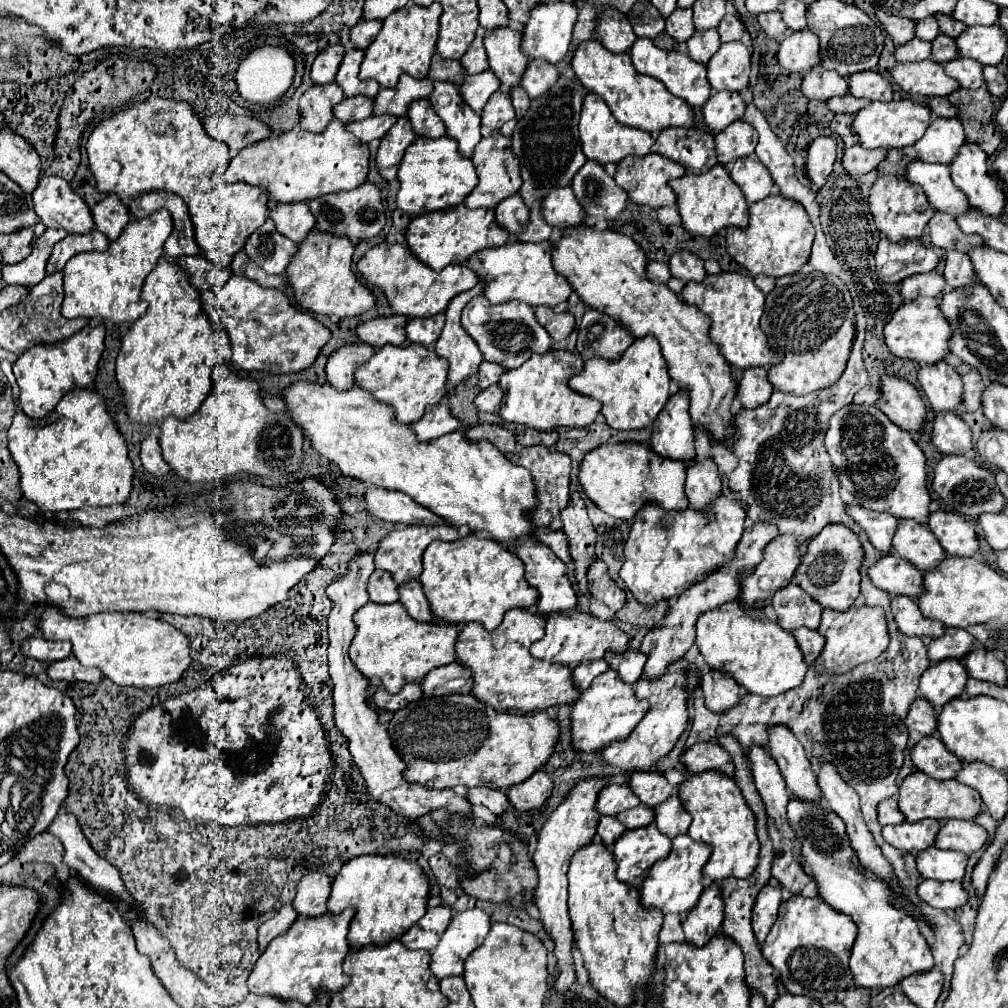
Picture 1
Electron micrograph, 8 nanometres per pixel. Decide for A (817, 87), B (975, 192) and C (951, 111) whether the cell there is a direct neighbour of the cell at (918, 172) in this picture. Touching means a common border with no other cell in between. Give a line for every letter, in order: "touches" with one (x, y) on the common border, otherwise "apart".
A: apart
B: touches (959, 188)
C: apart

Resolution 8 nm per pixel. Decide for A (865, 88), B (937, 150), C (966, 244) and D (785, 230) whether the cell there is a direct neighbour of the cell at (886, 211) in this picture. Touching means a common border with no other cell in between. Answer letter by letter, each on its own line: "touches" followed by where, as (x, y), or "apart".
A: apart
B: apart
C: touches (931, 218)
D: apart

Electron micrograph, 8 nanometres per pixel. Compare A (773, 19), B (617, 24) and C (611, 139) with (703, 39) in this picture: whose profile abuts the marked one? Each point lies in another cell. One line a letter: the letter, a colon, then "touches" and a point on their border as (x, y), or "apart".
A: apart
B: apart
C: apart

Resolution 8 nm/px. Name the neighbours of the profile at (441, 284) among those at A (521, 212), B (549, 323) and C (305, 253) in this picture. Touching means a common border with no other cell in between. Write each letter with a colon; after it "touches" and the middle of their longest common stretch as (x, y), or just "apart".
A: apart
B: apart
C: touches (364, 281)

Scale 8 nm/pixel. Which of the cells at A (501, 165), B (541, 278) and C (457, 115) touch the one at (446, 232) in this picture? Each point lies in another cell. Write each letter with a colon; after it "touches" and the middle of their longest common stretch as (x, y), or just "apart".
A: touches (477, 207)
B: touches (487, 247)
C: apart

